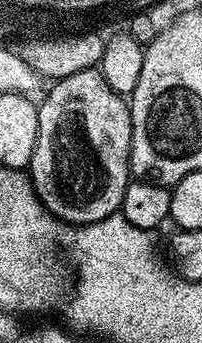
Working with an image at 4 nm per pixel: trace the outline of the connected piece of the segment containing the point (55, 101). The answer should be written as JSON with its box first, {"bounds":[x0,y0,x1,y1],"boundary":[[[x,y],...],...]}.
{"bounds":[29,74,132,224],"boundary":[[[80,74],[78,76],[67,76],[50,85],[51,90],[46,94],[43,102],[38,103],[38,134],[33,158],[29,165],[31,185],[39,195],[39,200],[59,220],[66,220],[69,224],[92,224],[101,222],[105,218],[116,215],[123,207],[125,190],[131,181],[131,148],[132,148],[132,116],[128,101],[120,97],[98,74]]]}

